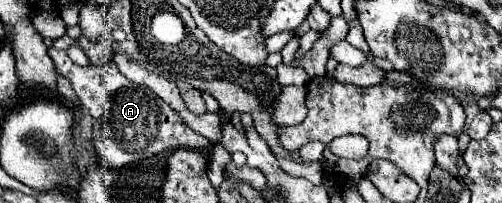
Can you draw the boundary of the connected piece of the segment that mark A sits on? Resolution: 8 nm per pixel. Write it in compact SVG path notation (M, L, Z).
M55 47L49 49L49 55L55 61L57 71L71 81L81 105L95 119L93 141L99 155L107 159L111 167L121 169L135 161L159 155L167 149L205 149L209 145L209 141L203 135L195 133L189 125L185 125L181 117L167 103L163 103L151 89L137 85L129 81L125 75L121 75L115 63L109 61L107 65L79 67L69 59L67 51Z

